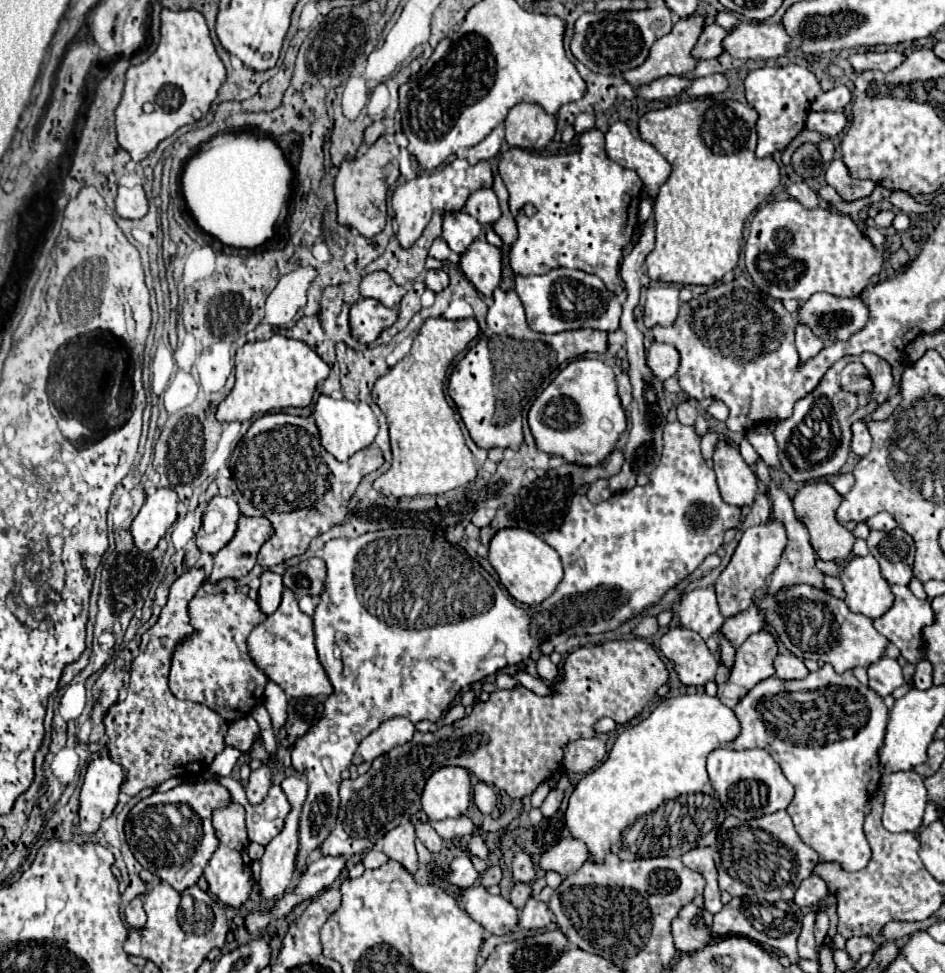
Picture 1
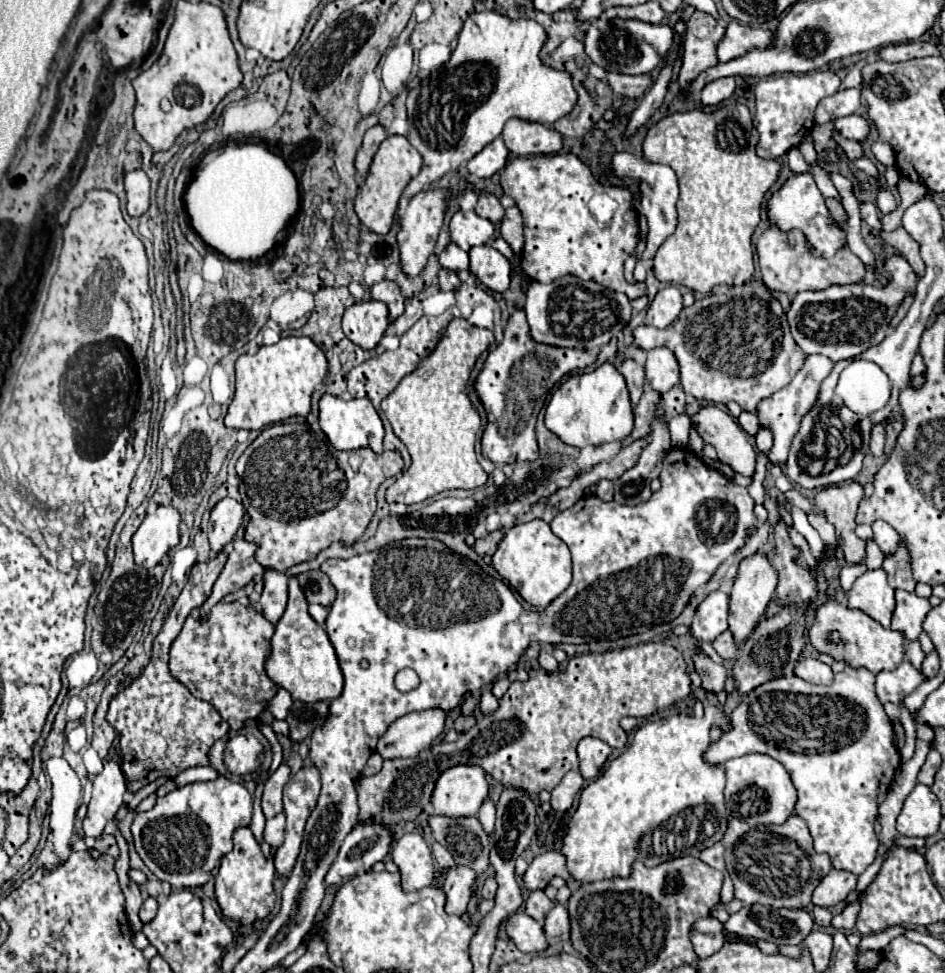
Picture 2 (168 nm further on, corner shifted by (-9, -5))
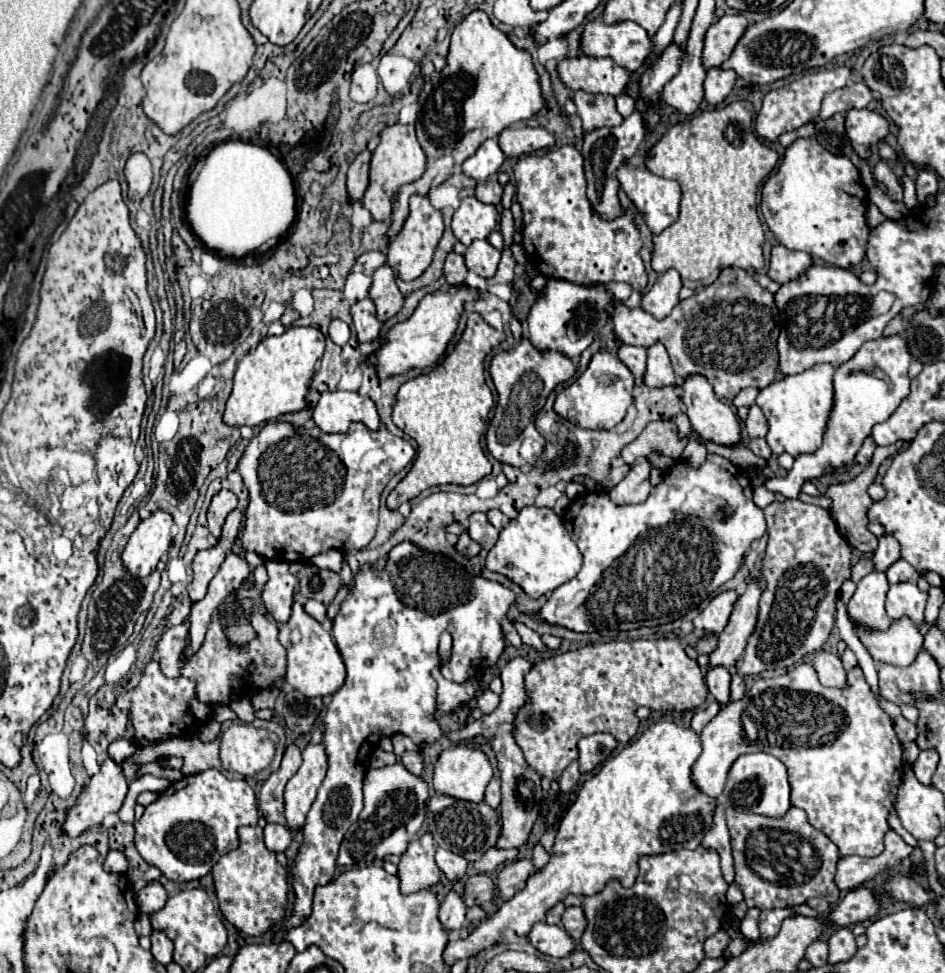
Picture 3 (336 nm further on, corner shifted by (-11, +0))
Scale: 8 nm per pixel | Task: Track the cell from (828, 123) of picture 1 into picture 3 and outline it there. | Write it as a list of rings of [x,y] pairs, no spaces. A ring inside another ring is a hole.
[[[851,109],[845,121],[847,137],[855,149],[855,153],[867,161],[871,155],[871,147],[885,139],[889,133],[889,121],[877,111],[869,109]]]

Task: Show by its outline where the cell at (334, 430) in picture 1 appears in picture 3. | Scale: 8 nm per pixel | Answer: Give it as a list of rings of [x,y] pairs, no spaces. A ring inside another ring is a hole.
[[[325,391],[313,409],[313,421],[325,433],[343,433],[353,421],[379,429],[375,403],[353,391]]]

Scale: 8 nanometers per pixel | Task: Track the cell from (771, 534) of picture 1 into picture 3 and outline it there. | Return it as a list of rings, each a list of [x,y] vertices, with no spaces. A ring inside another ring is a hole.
[[[749,581],[745,593],[735,603],[735,609],[729,617],[729,623],[719,633],[719,645],[709,653],[709,667],[733,667],[737,659],[743,655],[749,637],[755,631],[759,597],[761,597],[761,581]]]

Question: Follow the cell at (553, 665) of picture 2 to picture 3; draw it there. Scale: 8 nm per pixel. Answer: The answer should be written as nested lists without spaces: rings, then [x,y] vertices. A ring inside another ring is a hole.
[[[513,621],[513,627],[517,629],[517,633],[519,633],[519,637],[523,639],[523,643],[525,645],[529,645],[529,647],[535,647],[537,651],[545,651],[547,647],[543,645],[543,641],[541,641],[541,637],[533,631],[533,629],[529,629],[527,625],[523,625],[521,621]]]

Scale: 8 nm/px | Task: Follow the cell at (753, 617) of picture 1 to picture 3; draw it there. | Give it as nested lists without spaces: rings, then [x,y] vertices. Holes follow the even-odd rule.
[[[717,635],[715,637],[703,637],[703,639],[699,639],[693,647],[695,647],[695,651],[701,655],[701,653],[705,653],[705,655],[709,655],[713,649],[715,649],[715,643],[717,643]]]

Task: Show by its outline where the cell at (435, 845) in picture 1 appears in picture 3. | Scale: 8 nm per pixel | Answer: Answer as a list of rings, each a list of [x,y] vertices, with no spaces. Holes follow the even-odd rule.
[[[437,849],[437,865],[451,885],[455,885],[467,871],[467,859],[445,849]]]

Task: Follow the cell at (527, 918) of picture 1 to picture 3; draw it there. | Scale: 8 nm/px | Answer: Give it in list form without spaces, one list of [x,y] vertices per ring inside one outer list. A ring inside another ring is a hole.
[[[567,907],[565,913],[563,913],[563,927],[575,941],[579,941],[583,931],[585,931],[585,927],[587,927],[587,919],[585,919],[585,913],[583,913],[583,907]]]

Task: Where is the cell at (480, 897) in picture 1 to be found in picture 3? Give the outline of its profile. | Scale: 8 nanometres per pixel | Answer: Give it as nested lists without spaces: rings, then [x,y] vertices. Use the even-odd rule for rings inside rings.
[[[545,921],[535,923],[535,927],[529,933],[529,939],[535,949],[551,957],[567,957],[577,949],[575,941],[567,935],[563,927],[551,927]]]

